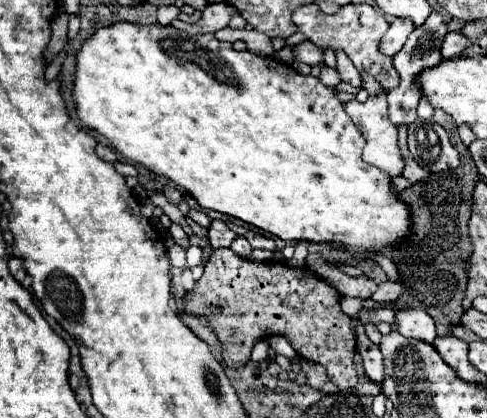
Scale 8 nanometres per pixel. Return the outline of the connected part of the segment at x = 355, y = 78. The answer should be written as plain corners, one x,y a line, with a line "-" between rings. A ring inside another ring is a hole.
339,53
337,55
337,69
339,69
339,75
345,83
351,83
353,87
361,89
363,87
363,79
361,79
361,73
355,69
355,65
349,61
349,57
345,53

